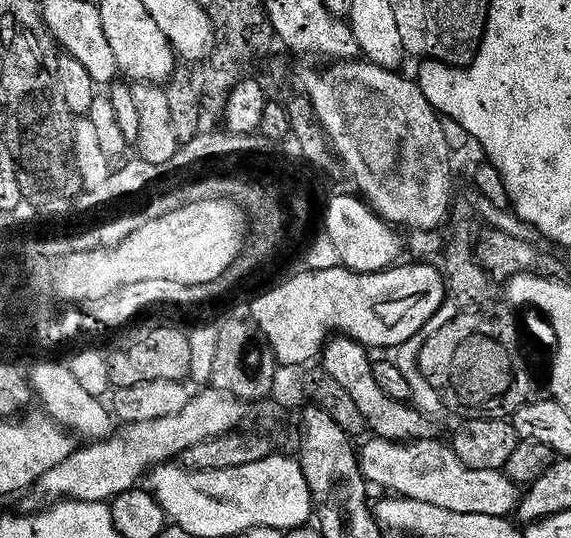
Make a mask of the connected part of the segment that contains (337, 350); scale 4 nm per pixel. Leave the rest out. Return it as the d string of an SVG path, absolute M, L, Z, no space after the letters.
M336 335L334 338L328 339L321 353L322 371L329 378L333 378L333 382L337 382L337 386L341 386L341 390L345 390L345 394L349 394L349 398L353 398L353 402L357 402L357 410L361 410L368 429L378 439L396 442L432 439L432 421L423 416L410 403L402 404L389 398L389 394L385 394L385 390L381 390L381 386L377 386L373 360L366 355L370 356L362 344L352 340L349 336Z

